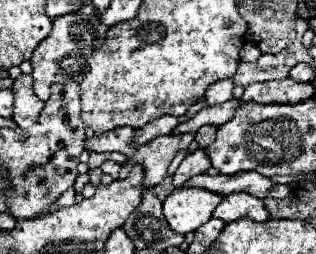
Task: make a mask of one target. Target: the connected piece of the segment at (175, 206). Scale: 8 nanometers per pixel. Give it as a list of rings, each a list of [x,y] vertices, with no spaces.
[[[199,187],[175,189],[163,201],[163,215],[175,233],[187,235],[211,219],[211,213],[221,199],[221,195],[203,191]]]

